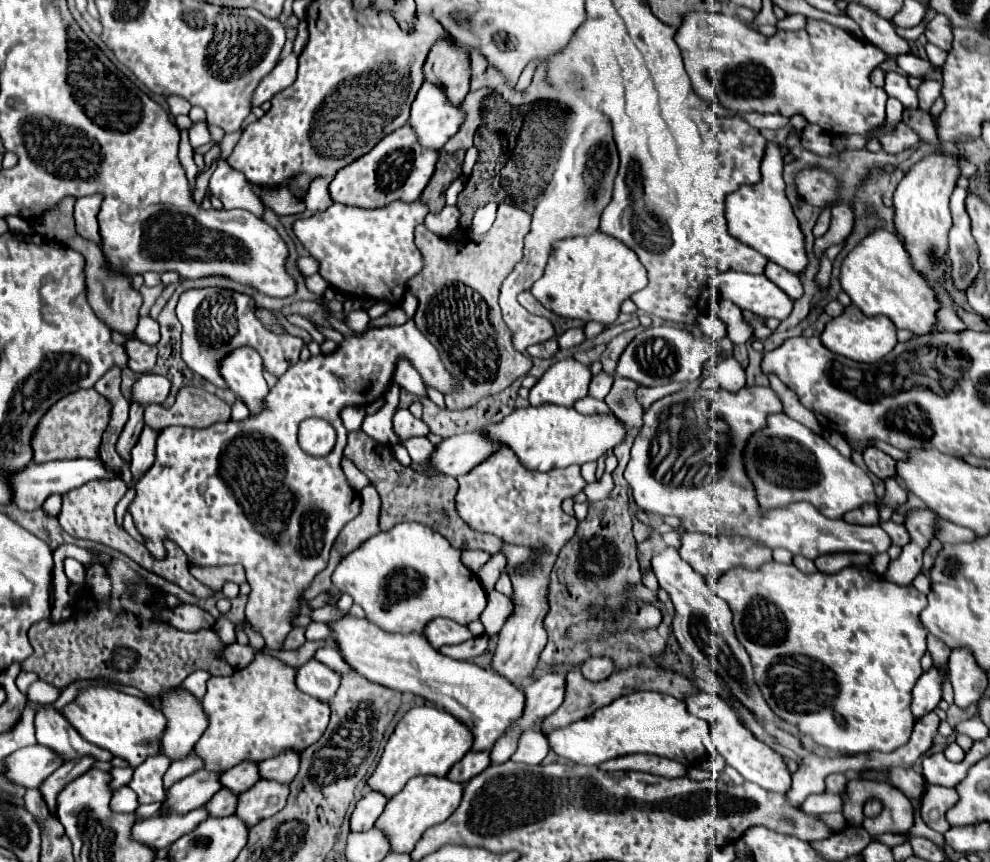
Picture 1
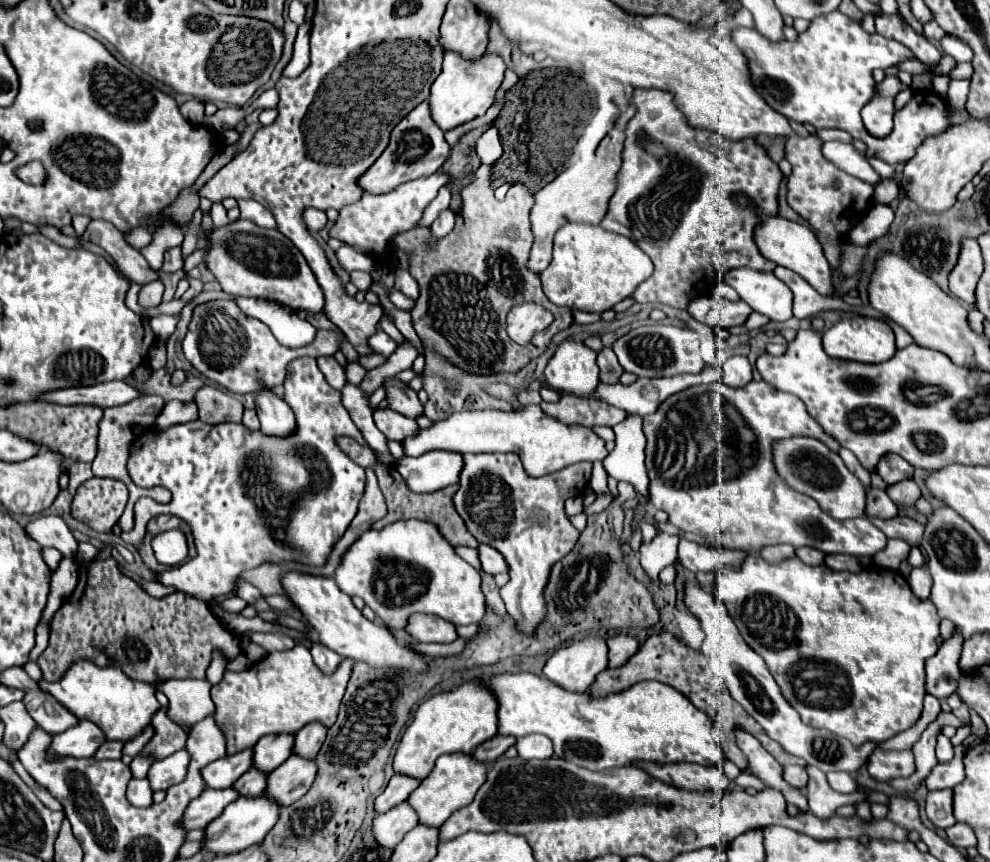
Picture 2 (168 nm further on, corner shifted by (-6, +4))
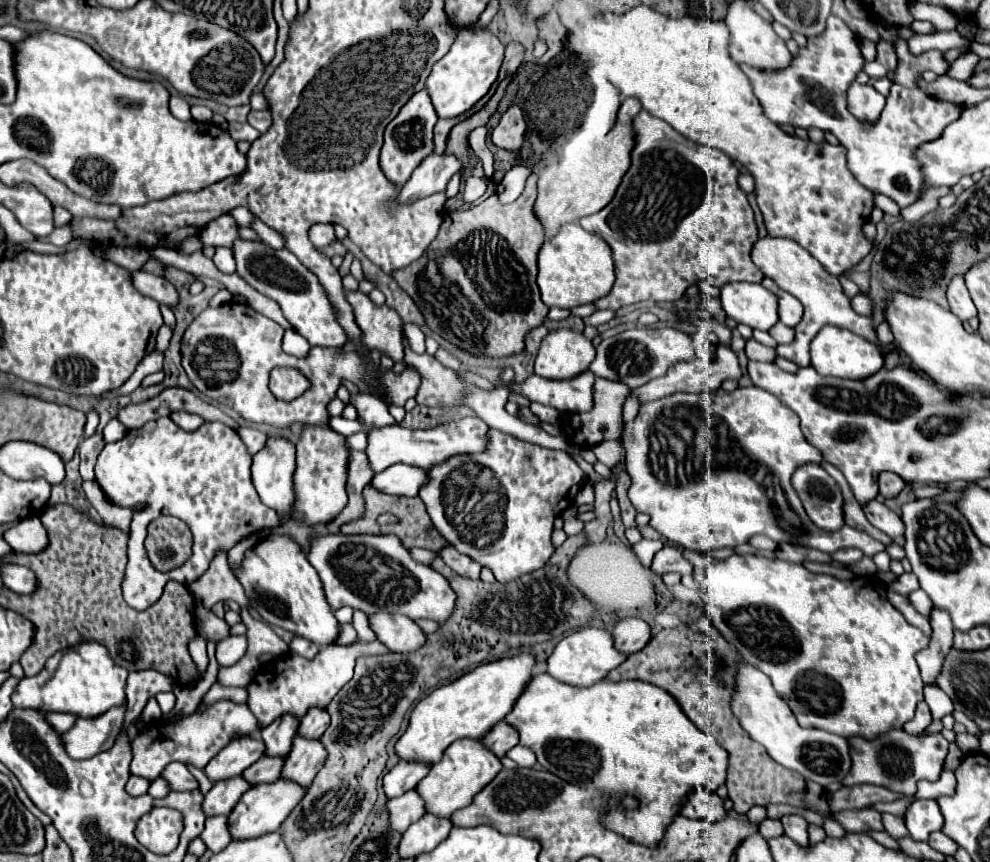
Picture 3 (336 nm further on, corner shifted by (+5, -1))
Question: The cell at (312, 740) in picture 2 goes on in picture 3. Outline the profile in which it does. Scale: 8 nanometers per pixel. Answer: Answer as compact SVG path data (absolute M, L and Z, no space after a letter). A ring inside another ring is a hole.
M311 707L311 711L307 711L307 715L301 719L299 735L303 735L303 737L321 737L327 731L329 721L331 721L331 717L329 717L327 709Z

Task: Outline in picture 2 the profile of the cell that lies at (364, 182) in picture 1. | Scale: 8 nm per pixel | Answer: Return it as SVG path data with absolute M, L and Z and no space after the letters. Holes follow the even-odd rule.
M422 102L392 130L390 144L380 154L380 158L358 178L358 186L368 194L386 194L410 180L432 176L436 170L440 170L448 154L450 146L444 140L444 132L434 126L428 112L428 102Z

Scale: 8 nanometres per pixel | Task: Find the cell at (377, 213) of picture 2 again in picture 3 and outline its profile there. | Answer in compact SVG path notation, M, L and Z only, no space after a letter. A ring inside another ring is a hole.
M427 155L423 163L417 165L411 179L401 187L399 203L413 203L437 191L445 191L447 181L453 173L461 169L461 159L455 155Z

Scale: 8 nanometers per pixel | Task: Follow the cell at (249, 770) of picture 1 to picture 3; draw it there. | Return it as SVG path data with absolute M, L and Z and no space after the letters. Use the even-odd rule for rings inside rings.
M283 715L271 725L261 729L261 739L265 741L265 755L287 755L291 751L291 741L299 729L299 717Z

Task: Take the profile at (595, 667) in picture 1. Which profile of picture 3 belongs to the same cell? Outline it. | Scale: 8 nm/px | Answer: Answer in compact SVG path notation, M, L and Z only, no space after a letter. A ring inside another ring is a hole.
M627 617L617 623L613 637L615 637L615 645L619 647L619 651L631 655L649 643L651 627L643 619Z

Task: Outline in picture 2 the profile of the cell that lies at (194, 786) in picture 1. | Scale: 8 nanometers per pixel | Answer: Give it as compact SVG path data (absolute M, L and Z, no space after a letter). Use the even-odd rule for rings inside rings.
M244 750L204 766L202 780L206 788L230 788L250 768L252 768L252 750Z

